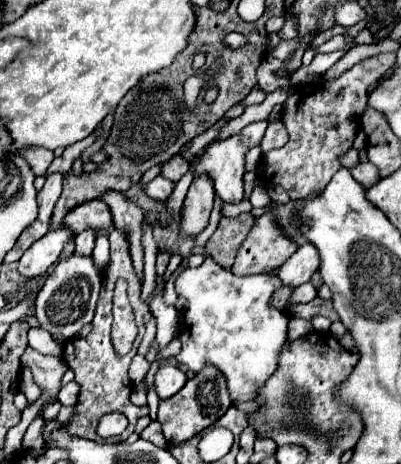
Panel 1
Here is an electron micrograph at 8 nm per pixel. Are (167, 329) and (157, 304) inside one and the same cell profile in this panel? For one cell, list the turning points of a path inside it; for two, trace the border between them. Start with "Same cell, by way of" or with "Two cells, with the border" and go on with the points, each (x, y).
Same cell, by way of (166, 316)

